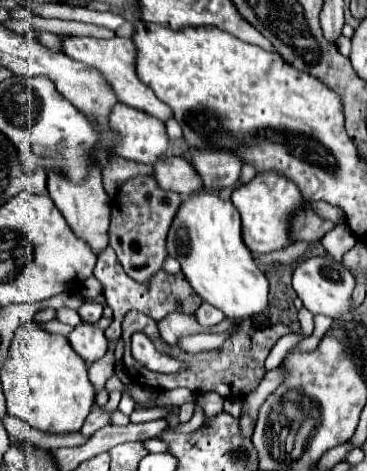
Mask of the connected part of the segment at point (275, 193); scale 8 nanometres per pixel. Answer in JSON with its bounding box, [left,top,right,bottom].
[231,172,305,254]

